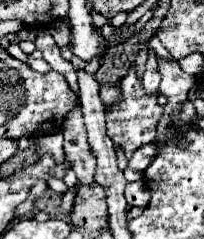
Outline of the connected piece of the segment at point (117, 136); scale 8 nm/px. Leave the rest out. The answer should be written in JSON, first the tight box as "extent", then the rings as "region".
{"extent":[107,70,163,154],"region":[[[129,70],[129,74],[123,78],[121,92],[123,92],[121,106],[113,108],[113,112],[107,112],[107,134],[109,134],[109,138],[113,140],[115,146],[121,146],[127,154],[131,154],[141,144],[153,142],[155,126],[157,126],[157,120],[163,114],[163,106],[157,104],[155,96],[149,96],[149,94],[143,92],[143,86],[137,80],[135,70]]]}

